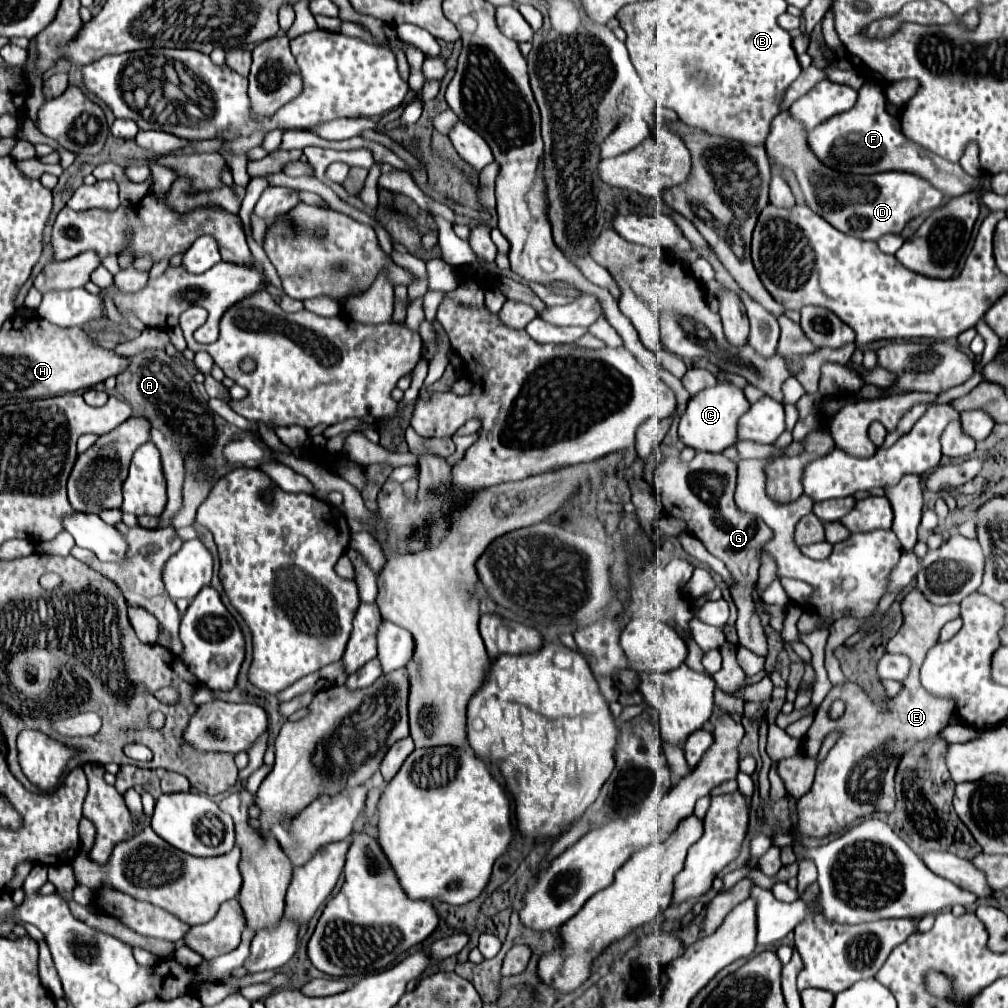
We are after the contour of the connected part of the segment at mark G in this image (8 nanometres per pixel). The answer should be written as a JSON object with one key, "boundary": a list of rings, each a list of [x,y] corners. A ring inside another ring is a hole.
{"boundary":[[[696,452],[690,462],[680,460],[680,456],[666,456],[656,472],[654,472],[654,494],[660,496],[664,512],[668,516],[682,518],[688,524],[692,536],[696,536],[710,554],[720,558],[726,568],[732,572],[736,580],[736,588],[732,590],[734,604],[738,606],[738,644],[752,650],[758,656],[766,656],[766,636],[760,624],[756,606],[752,602],[752,584],[758,580],[760,568],[760,550],[768,538],[772,538],[772,530],[768,526],[746,512],[740,512],[734,504],[734,488],[736,488],[736,464],[722,454]]]}

